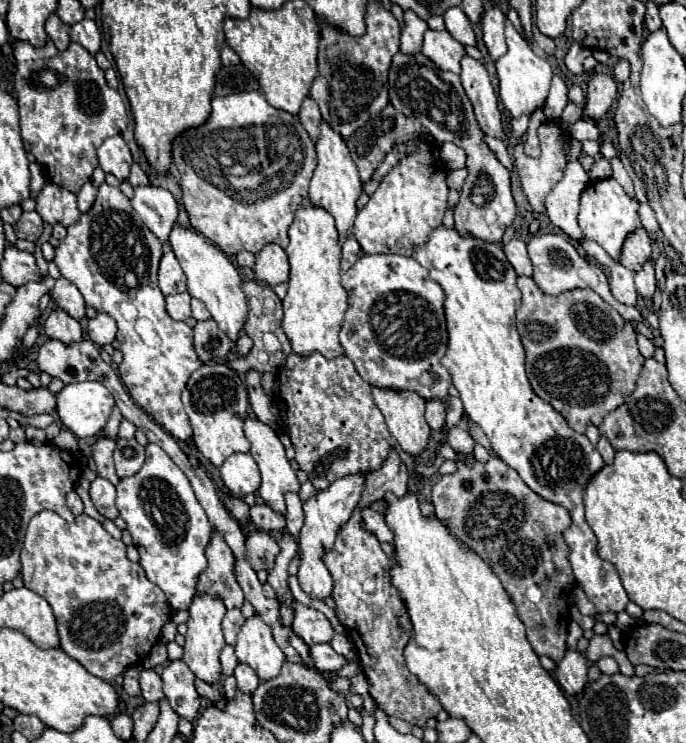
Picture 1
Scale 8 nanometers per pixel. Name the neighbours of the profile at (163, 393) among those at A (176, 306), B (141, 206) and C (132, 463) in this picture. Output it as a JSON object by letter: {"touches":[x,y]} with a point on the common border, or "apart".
{"A":{"touches":[169,314]},"B":{"touches":[146,224]},"C":"apart"}

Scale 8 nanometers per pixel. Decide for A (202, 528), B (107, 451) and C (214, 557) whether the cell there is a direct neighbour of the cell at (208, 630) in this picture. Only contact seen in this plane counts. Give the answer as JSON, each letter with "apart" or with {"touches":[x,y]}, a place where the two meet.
{"A":{"touches":[191,601]},"B":"apart","C":{"touches":[217,596]}}

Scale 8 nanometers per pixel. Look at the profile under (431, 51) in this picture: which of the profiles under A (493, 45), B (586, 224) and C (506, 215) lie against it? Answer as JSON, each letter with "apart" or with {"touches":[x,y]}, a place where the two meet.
{"A":"apart","B":"apart","C":{"touches":[436,66]}}

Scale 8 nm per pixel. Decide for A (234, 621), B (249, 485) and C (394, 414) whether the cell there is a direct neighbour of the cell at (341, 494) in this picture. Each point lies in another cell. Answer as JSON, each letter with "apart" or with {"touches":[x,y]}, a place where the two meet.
{"A":"apart","B":"apart","C":"apart"}

